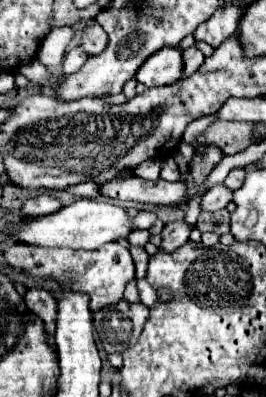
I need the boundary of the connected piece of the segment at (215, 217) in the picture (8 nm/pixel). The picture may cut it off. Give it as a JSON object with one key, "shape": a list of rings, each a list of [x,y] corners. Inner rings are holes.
{"shape":[[[226,209],[222,211],[212,211],[212,213],[200,213],[198,217],[198,225],[196,225],[202,233],[204,231],[212,231],[216,235],[224,235],[230,231],[230,213]]]}

